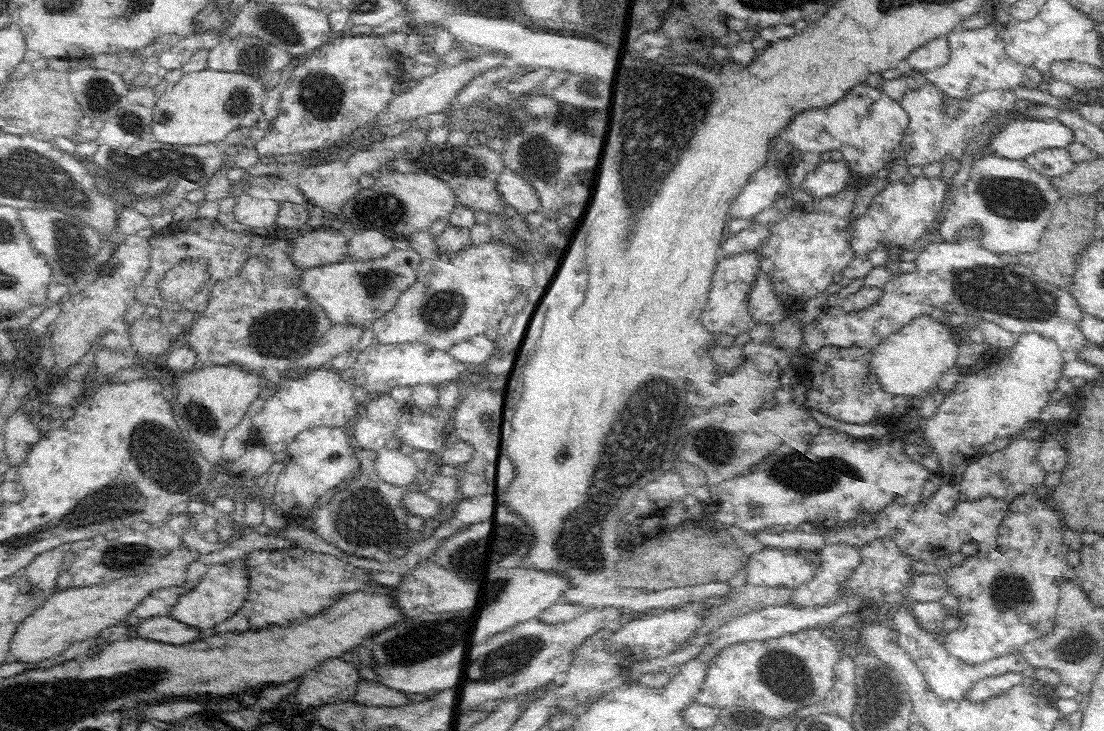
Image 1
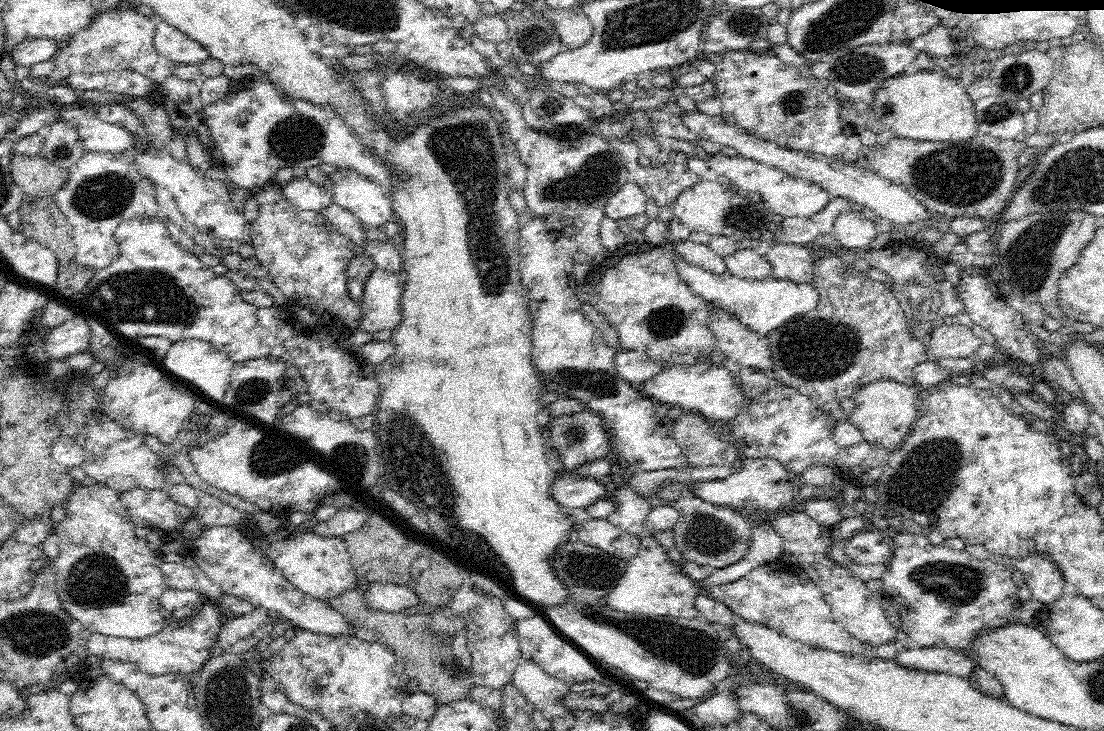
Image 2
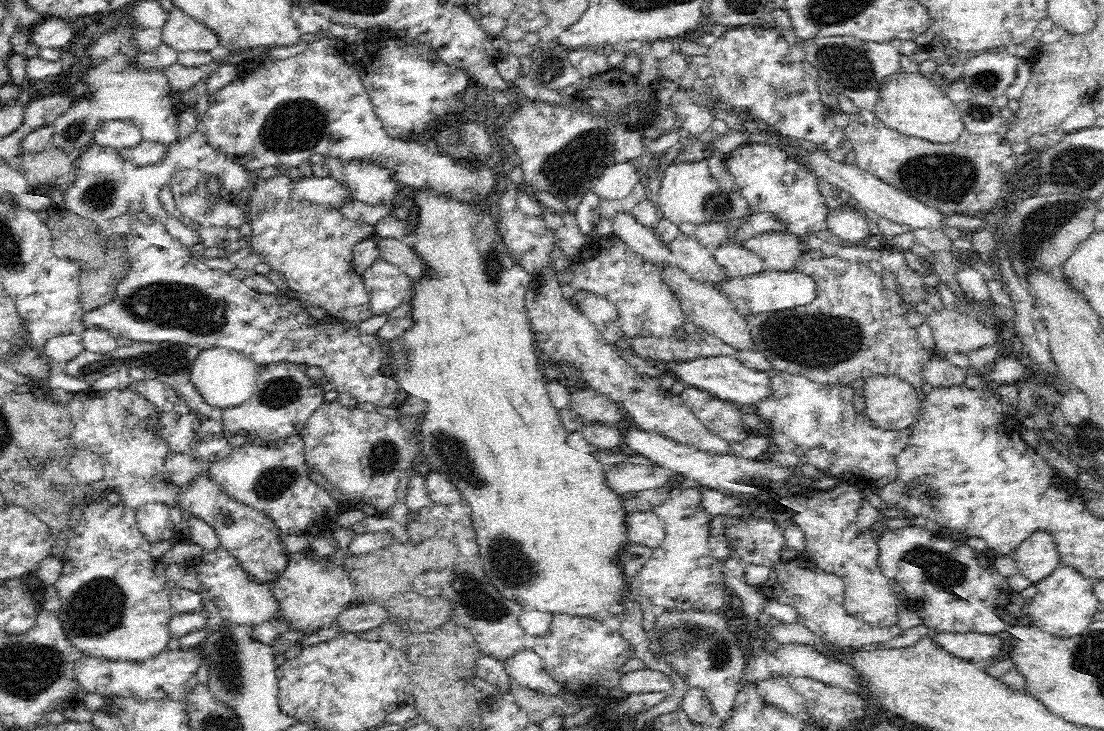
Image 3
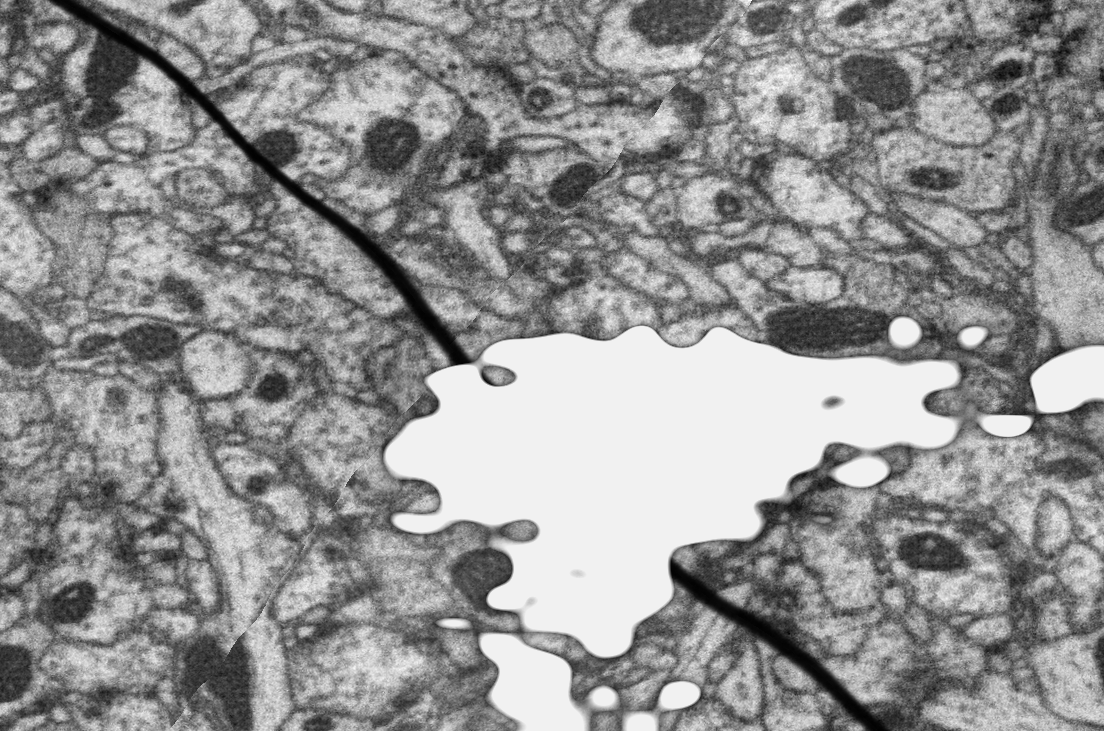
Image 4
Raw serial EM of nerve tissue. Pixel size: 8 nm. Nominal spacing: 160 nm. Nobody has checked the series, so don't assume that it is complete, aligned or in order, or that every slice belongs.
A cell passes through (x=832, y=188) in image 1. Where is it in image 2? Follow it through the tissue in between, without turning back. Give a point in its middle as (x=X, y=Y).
(x=304, y=195)

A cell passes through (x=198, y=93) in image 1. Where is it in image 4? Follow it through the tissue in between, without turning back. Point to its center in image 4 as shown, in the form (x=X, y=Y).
(x=957, y=118)

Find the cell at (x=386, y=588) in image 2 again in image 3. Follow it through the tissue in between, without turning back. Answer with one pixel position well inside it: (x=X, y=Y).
(x=358, y=619)

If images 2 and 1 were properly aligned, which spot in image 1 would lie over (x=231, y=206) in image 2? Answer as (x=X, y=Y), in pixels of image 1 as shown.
(x=881, y=204)

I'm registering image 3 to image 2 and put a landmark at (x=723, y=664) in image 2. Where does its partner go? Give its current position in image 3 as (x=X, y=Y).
(x=742, y=654)

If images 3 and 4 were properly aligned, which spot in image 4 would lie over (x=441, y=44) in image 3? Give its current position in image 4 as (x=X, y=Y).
(x=425, y=71)

